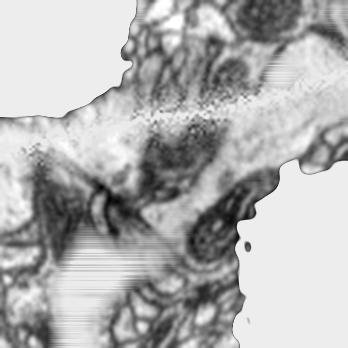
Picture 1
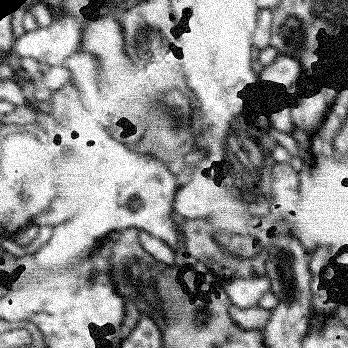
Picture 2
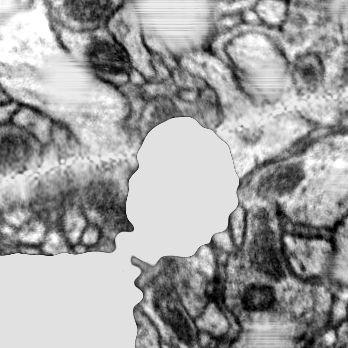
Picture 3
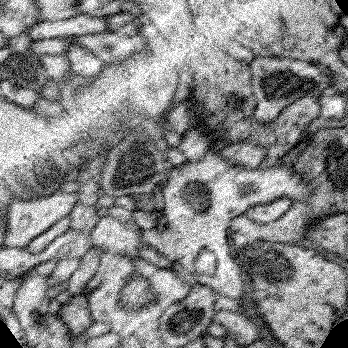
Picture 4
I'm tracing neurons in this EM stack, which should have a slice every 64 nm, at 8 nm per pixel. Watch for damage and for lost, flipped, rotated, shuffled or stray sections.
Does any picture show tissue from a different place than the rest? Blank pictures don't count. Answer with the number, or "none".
none

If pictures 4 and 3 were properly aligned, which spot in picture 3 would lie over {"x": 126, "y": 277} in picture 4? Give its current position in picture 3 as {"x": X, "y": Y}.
{"x": 228, "y": 54}

